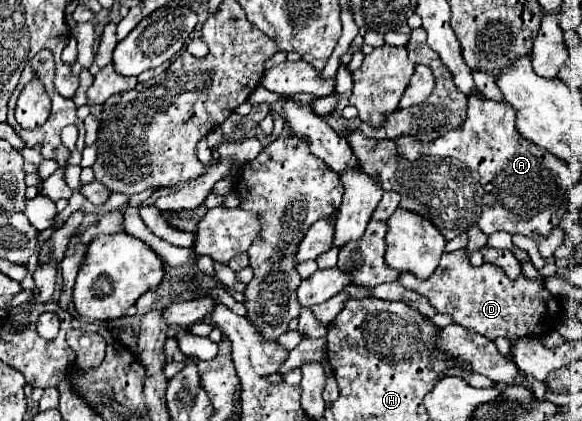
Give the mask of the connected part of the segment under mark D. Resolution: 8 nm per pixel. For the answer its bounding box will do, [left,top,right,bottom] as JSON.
[398,250,560,342]

